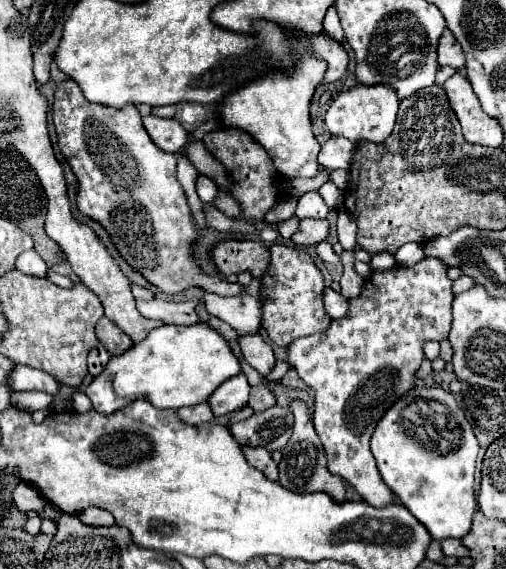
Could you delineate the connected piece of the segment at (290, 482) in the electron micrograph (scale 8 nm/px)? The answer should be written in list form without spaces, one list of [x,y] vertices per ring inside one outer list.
[[[292,401],[290,403],[290,409],[294,413],[294,433],[290,437],[290,441],[286,443],[286,447],[282,449],[282,461],[278,463],[280,467],[280,479],[278,483],[282,487],[286,487],[288,491],[294,491],[294,493],[316,493],[316,491],[322,491],[322,493],[328,493],[336,503],[342,503],[344,501],[344,481],[342,477],[334,475],[328,471],[326,467],[326,453],[324,453],[324,447],[314,431],[314,425],[312,425],[312,419],[308,415],[308,409],[302,401]]]

